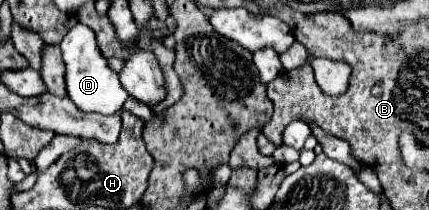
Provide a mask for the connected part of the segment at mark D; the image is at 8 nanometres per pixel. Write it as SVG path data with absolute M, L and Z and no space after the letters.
M77 22L67 36L63 38L63 42L59 44L61 52L63 52L63 62L67 66L67 96L69 100L83 112L99 112L99 114L117 114L123 104L127 102L129 94L123 88L123 84L119 82L117 72L113 72L107 66L107 60L101 56L101 50L97 48L95 42L95 34L89 26Z

